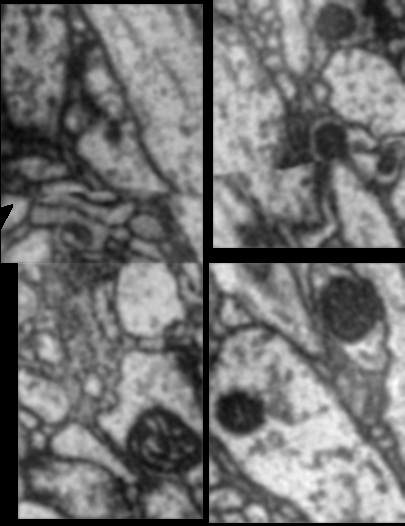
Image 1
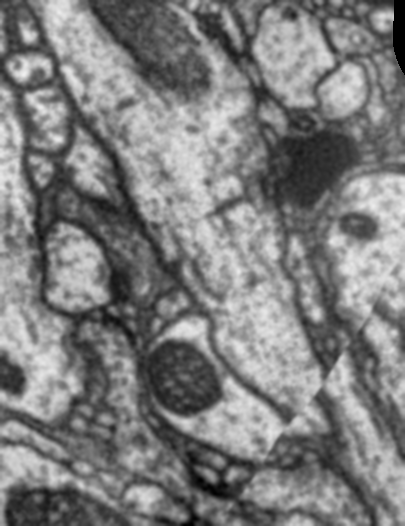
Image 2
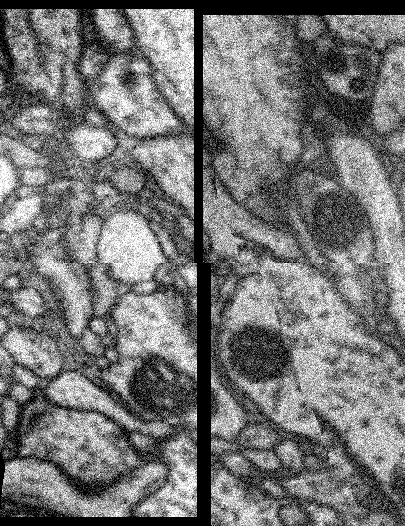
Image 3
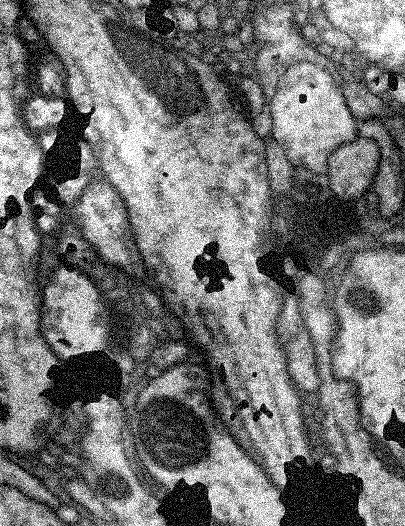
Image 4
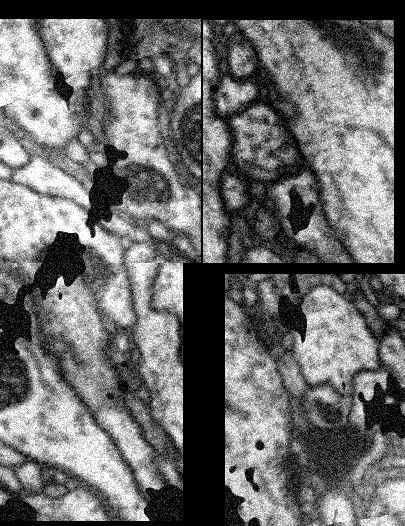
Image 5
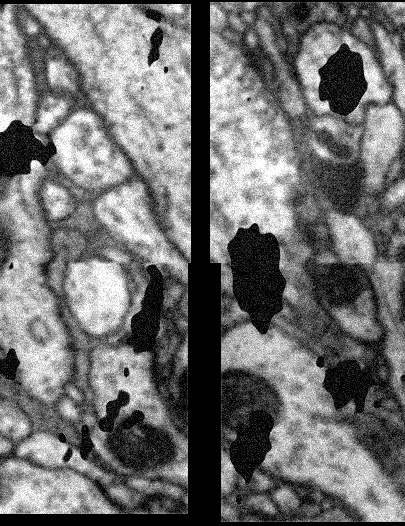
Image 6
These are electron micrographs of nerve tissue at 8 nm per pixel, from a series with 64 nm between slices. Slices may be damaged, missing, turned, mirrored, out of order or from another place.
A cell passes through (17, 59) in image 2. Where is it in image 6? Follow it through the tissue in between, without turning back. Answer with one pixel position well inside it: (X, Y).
(53, 109)

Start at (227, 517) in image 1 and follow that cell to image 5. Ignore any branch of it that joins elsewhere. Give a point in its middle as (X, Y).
(5, 476)

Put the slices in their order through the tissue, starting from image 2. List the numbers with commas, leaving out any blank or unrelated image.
2, 4, 5, 6, 3, 1

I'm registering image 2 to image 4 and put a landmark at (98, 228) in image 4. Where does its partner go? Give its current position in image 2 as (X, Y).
(91, 181)

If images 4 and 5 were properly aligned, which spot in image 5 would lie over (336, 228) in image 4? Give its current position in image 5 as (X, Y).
(360, 453)

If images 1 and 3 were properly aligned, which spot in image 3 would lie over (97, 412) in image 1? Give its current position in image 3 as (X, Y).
(92, 362)

